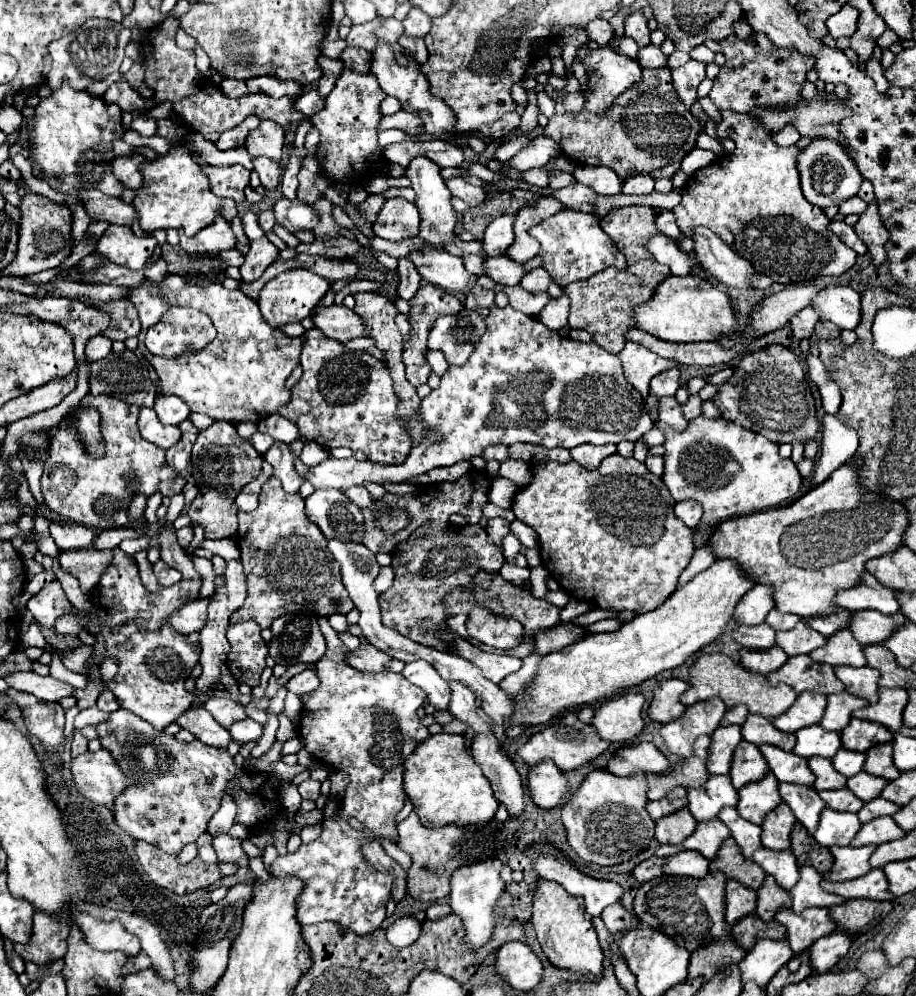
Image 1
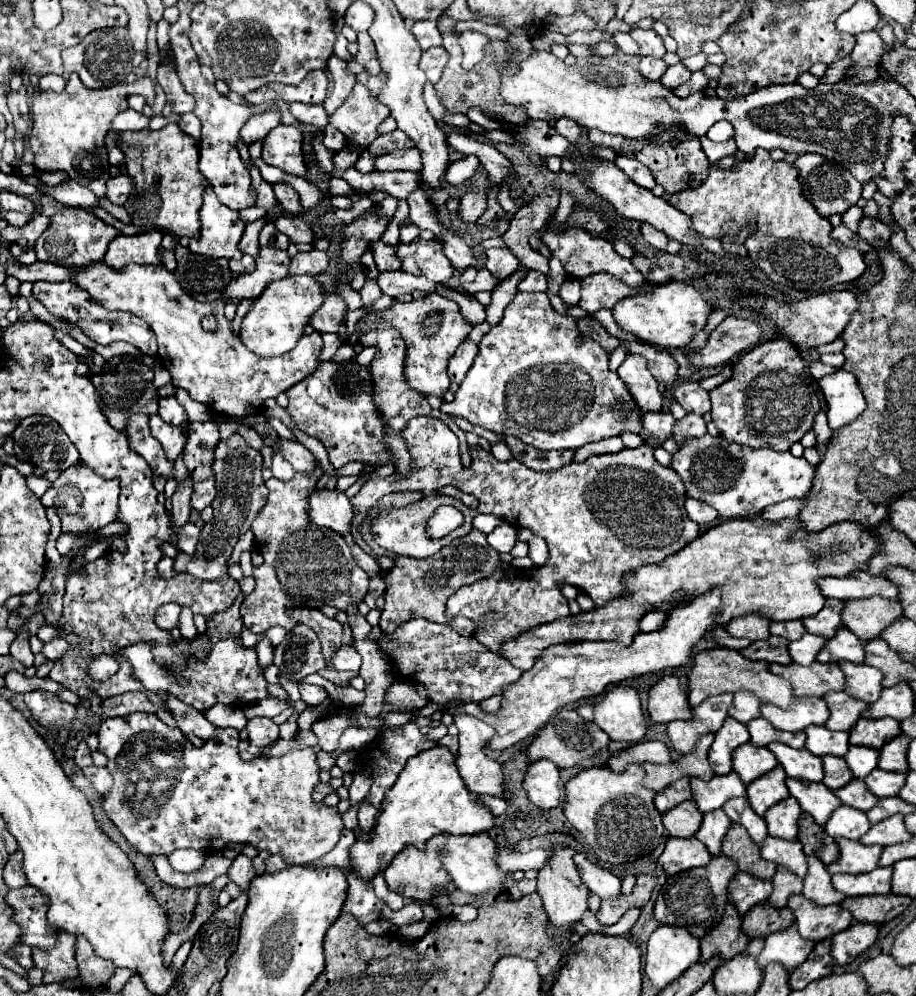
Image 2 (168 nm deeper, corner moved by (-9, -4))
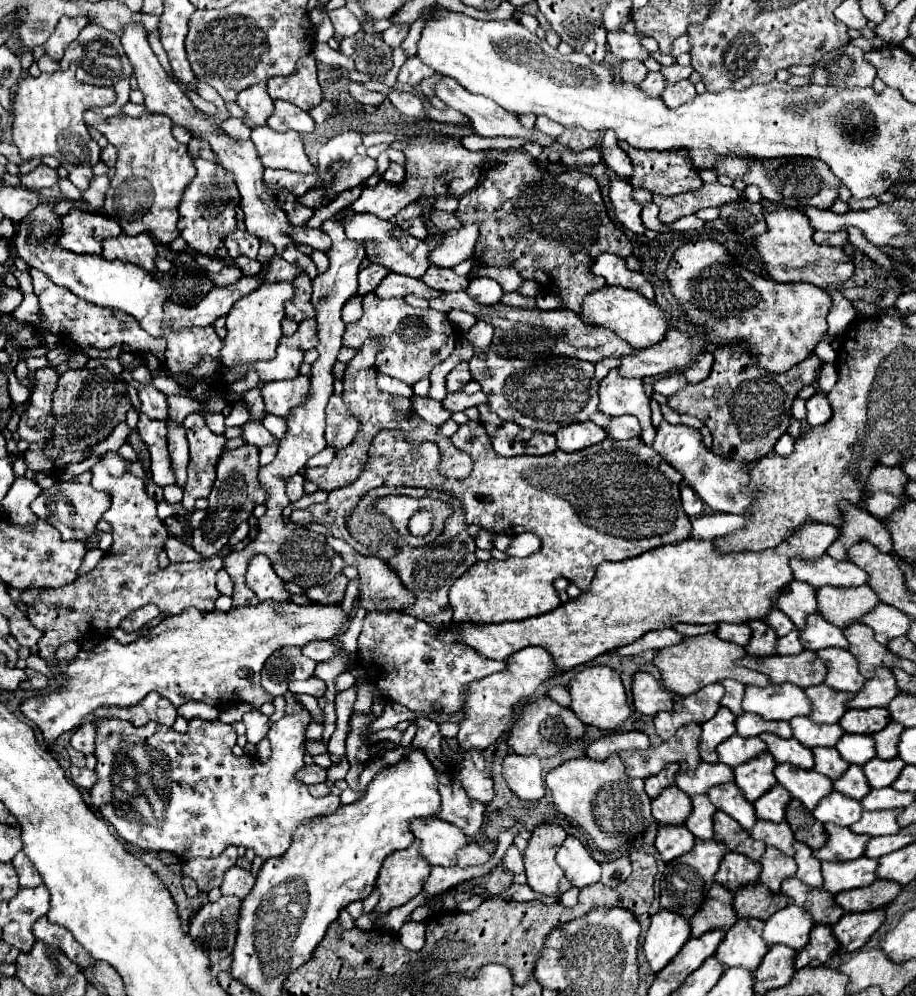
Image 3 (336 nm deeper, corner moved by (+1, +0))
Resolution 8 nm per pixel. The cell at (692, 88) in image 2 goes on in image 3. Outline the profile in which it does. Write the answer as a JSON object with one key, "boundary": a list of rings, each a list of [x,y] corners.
{"boundary":[[[679,80],[679,82],[673,82],[673,84],[667,84],[661,98],[665,100],[667,106],[679,106],[683,102],[689,102],[691,98],[695,96],[695,84],[691,80]]]}

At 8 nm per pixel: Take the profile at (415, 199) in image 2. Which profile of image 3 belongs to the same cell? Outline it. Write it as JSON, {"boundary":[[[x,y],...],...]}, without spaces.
{"boundary":[[[391,162],[391,166],[383,174],[383,180],[391,182],[391,184],[403,184],[405,182],[405,168],[401,164],[393,164]]]}

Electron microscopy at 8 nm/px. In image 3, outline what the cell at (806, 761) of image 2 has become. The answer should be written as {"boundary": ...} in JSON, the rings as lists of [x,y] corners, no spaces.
{"boundary":[[[759,734],[759,738],[767,744],[769,752],[773,754],[777,764],[791,764],[795,768],[811,770],[813,768],[813,754],[809,748],[801,746],[795,738],[779,738],[775,734]]]}

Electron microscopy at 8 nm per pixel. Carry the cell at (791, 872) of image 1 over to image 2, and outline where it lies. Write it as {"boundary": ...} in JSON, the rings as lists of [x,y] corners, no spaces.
{"boundary":[[[767,836],[761,846],[761,856],[765,860],[771,860],[775,864],[793,870],[801,878],[807,874],[807,862],[805,862],[807,856],[803,854],[803,846],[799,840],[783,840],[783,838]]]}

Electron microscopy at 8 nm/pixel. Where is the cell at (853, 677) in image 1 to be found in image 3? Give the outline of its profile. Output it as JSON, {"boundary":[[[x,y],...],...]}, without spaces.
{"boundary":[[[825,648],[817,652],[817,656],[827,664],[827,686],[851,694],[857,694],[863,688],[865,678],[859,674],[857,658],[853,658],[851,652],[841,648]]]}

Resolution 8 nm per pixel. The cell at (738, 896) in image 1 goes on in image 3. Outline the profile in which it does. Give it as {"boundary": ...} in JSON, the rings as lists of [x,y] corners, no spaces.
{"boundary":[[[727,852],[719,866],[715,882],[719,882],[721,886],[725,886],[731,892],[737,892],[741,886],[749,886],[749,884],[757,882],[759,872],[761,872],[761,866],[757,862],[749,860],[747,856],[741,856],[737,852]]]}

